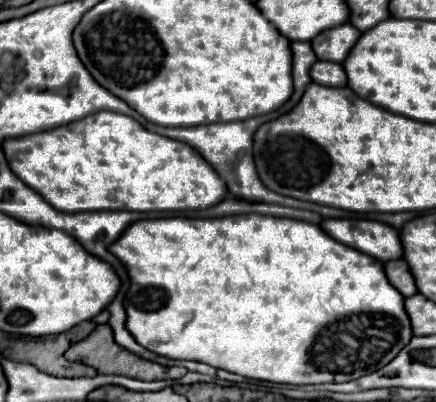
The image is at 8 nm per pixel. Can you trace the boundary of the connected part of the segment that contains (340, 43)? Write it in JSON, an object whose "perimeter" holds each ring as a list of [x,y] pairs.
{"perimeter":[[[348,23],[348,25],[338,25],[336,29],[328,29],[328,33],[320,33],[320,37],[314,37],[310,45],[318,59],[342,63],[352,45],[358,41],[358,37],[360,31]]]}

